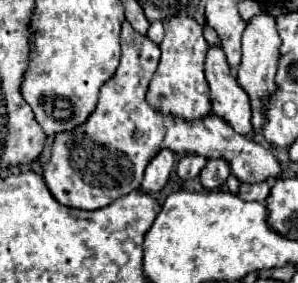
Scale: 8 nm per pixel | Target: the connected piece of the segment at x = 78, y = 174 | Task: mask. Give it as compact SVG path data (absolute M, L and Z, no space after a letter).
M130 22L122 24L122 58L120 58L120 66L116 70L116 74L100 88L100 100L96 104L96 110L88 116L88 120L80 126L76 126L70 132L60 132L54 136L52 142L52 156L50 162L44 170L44 180L46 186L50 188L52 196L70 208L80 208L80 210L98 210L108 206L110 202L114 202L116 198L138 190L142 184L142 176L144 176L144 168L148 166L148 162L160 152L160 150L172 150L174 154L200 154L204 158L224 158L230 168L232 174L236 174L236 178L242 184L250 184L250 182L262 182L268 178L278 178L282 174L282 166L280 162L274 158L274 154L270 150L266 150L264 146L256 144L252 140L252 136L244 136L238 134L224 118L216 116L216 114L208 114L202 120L196 122L188 122L188 120L180 120L176 116L170 114L162 114L158 110L154 110L148 100L146 100L146 92L148 92L148 84L158 68L158 60L160 60L160 48L158 44L154 44L148 36L138 34Z

